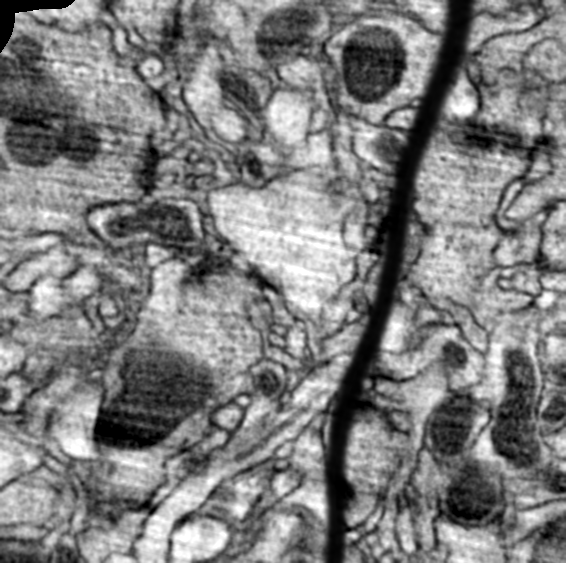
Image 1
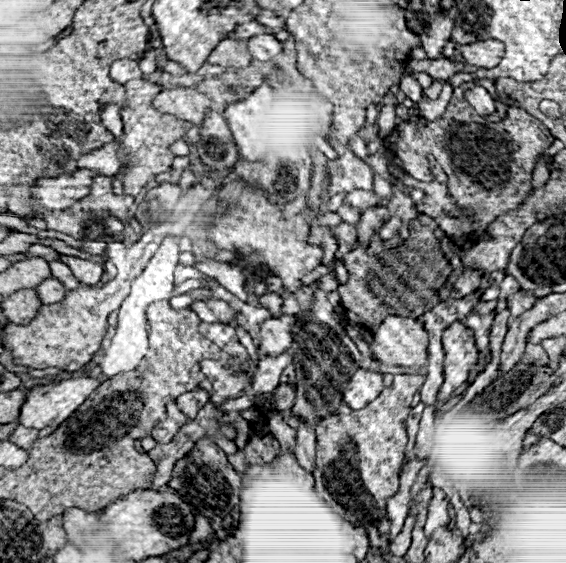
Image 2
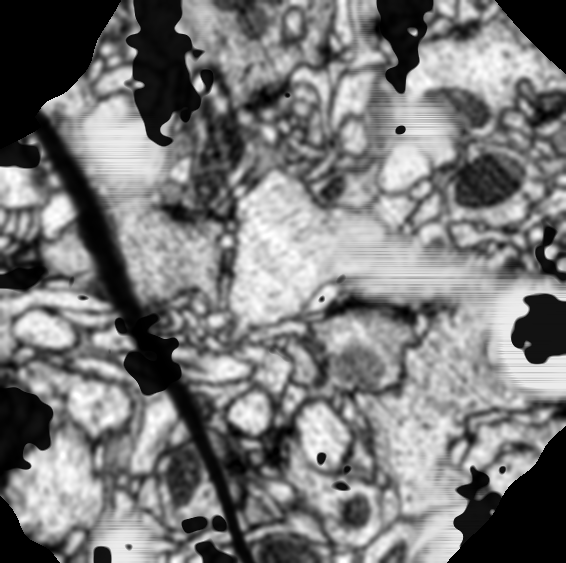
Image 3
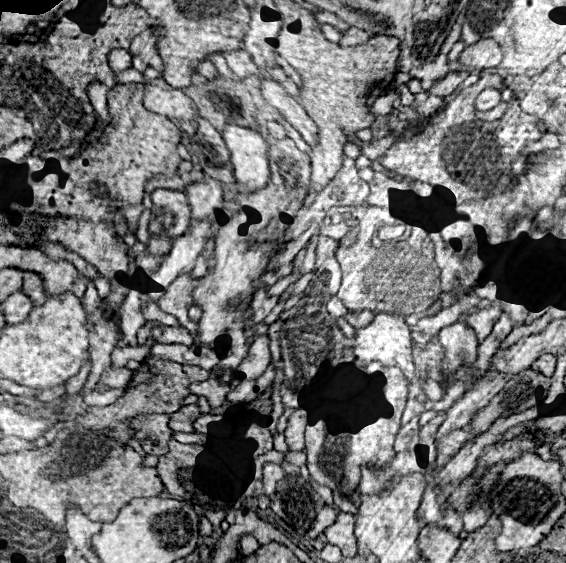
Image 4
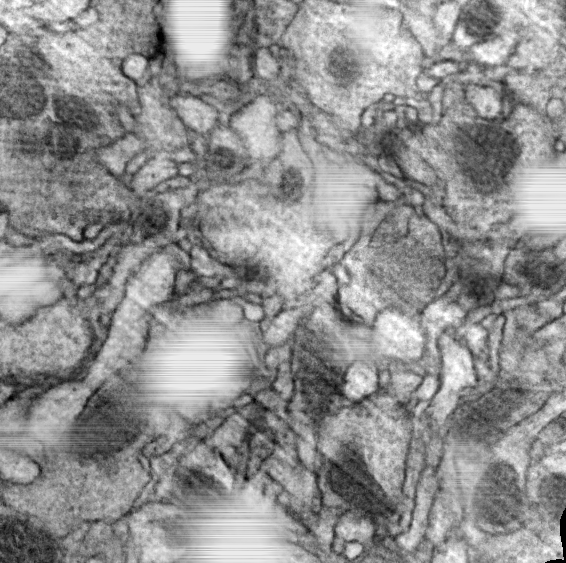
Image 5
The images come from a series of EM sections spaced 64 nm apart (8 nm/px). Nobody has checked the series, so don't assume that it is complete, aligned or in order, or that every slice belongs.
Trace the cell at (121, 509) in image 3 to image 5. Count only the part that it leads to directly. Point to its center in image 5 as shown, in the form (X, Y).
(321, 526)

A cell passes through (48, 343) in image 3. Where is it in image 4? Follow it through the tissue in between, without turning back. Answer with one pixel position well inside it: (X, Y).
(152, 533)

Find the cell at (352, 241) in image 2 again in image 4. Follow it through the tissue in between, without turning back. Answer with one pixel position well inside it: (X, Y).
(342, 229)

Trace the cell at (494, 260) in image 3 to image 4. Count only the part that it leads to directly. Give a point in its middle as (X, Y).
(344, 81)

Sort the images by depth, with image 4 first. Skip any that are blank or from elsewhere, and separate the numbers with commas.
4, 2, 5, 1, 3

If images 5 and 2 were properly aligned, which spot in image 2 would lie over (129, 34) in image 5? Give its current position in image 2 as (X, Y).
(116, 41)

